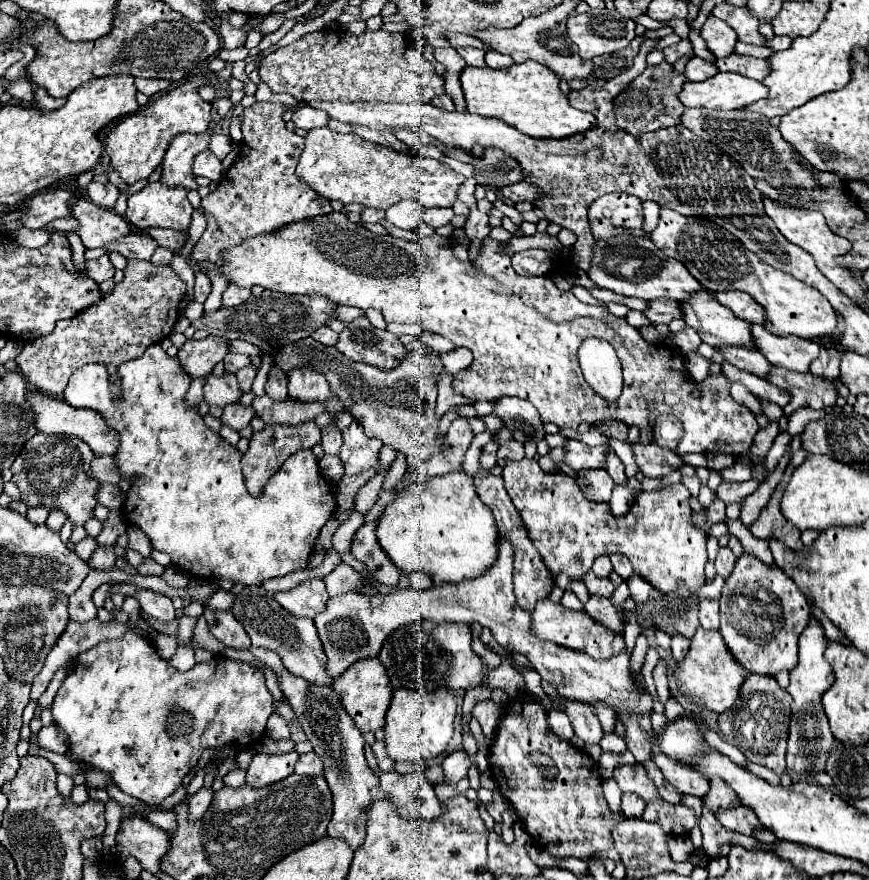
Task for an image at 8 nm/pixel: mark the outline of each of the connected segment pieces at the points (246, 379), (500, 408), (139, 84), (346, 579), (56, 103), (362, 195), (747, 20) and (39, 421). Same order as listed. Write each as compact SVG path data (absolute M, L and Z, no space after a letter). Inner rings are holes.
M246 366L246 368L242 368L242 370L236 372L236 378L238 378L238 384L240 384L240 390L242 392L250 392L252 390L254 376L256 376L254 366Z
M500 398L494 402L494 414L504 420L518 442L542 440L546 436L536 408L532 408L532 404L528 404L526 400Z
M136 78L136 88L138 92L146 94L146 96L154 96L160 94L164 90L168 90L172 86L170 80L144 80L144 78Z
M338 564L324 578L324 584L326 584L330 596L340 596L340 594L346 594L346 592L360 592L360 588L364 586L360 574L348 564Z
M38 88L34 96L36 96L38 106L40 106L42 110L46 110L46 112L48 112L48 110L58 110L58 108L62 108L64 102L66 102L66 100L62 100L62 98L52 98L52 96L48 96L42 88Z
M316 128L306 134L306 148L300 156L296 176L328 200L340 200L344 204L360 202L382 210L404 198L416 200L424 208L452 208L456 192L466 180L440 160L400 154L356 134L338 134L330 128Z
M728 2L718 4L712 14L724 20L736 34L738 40L752 46L766 46L766 38L760 34L760 22L754 16L748 16L748 8L736 8Z
M28 388L28 404L30 404L30 410L34 412L34 426L38 432L42 434L68 434L68 436L76 436L80 440L84 440L92 452L96 454L102 454L102 456L112 456L118 448L118 440L116 440L116 432L112 432L102 416L98 412L92 412L92 410L78 410L78 408L72 408L70 404L66 404L64 400L58 400L58 398L52 398L52 396L46 396L38 390L32 390Z

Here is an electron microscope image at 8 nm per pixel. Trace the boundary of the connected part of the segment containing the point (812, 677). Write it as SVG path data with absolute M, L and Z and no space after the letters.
M810 620L808 628L800 636L800 662L790 672L790 686L786 688L792 696L792 716L790 716L790 736L786 750L786 766L788 770L806 776L816 772L826 772L826 762L832 752L834 736L828 726L828 718L822 708L822 694L832 686L832 668L828 668L824 660L826 650L824 628L818 620Z

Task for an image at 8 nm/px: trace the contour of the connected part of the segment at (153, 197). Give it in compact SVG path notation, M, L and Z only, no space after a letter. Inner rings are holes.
M150 182L144 190L128 198L126 218L136 228L172 228L188 230L192 204L186 198L188 188L170 188L162 182Z

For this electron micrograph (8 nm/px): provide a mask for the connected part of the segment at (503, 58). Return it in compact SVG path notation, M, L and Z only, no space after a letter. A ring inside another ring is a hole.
M486 52L486 66L488 68L508 68L512 66L512 58L500 52Z

